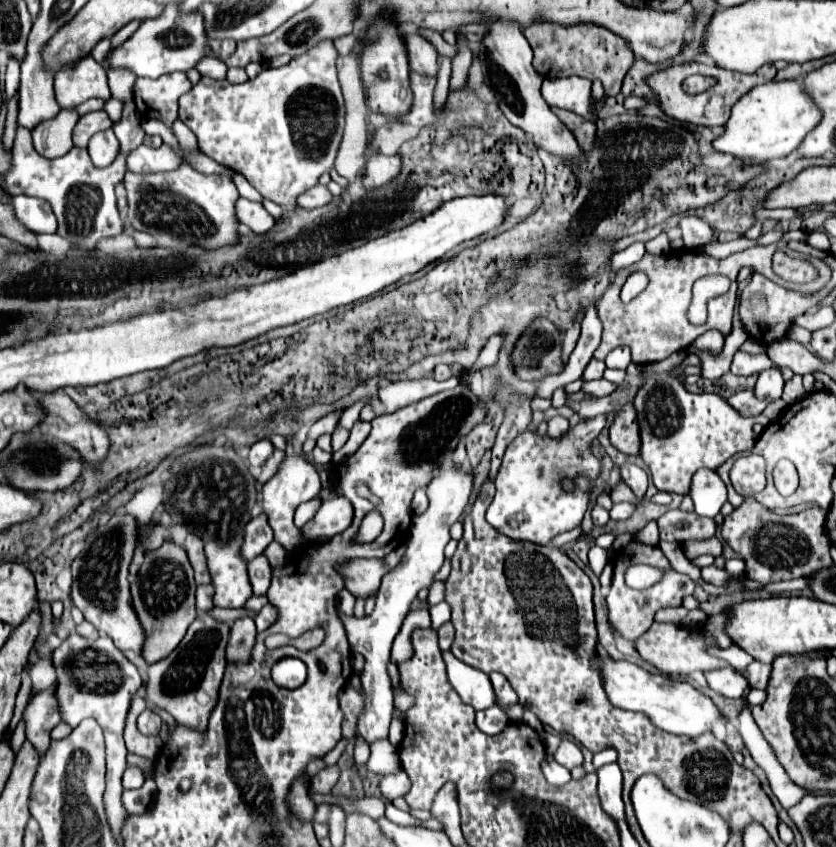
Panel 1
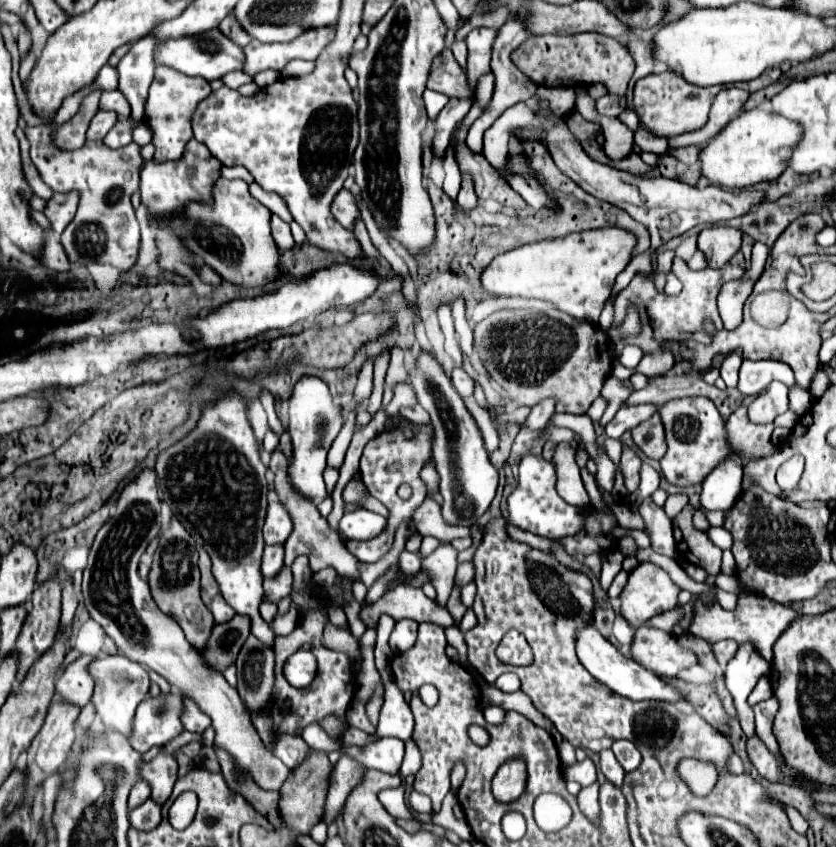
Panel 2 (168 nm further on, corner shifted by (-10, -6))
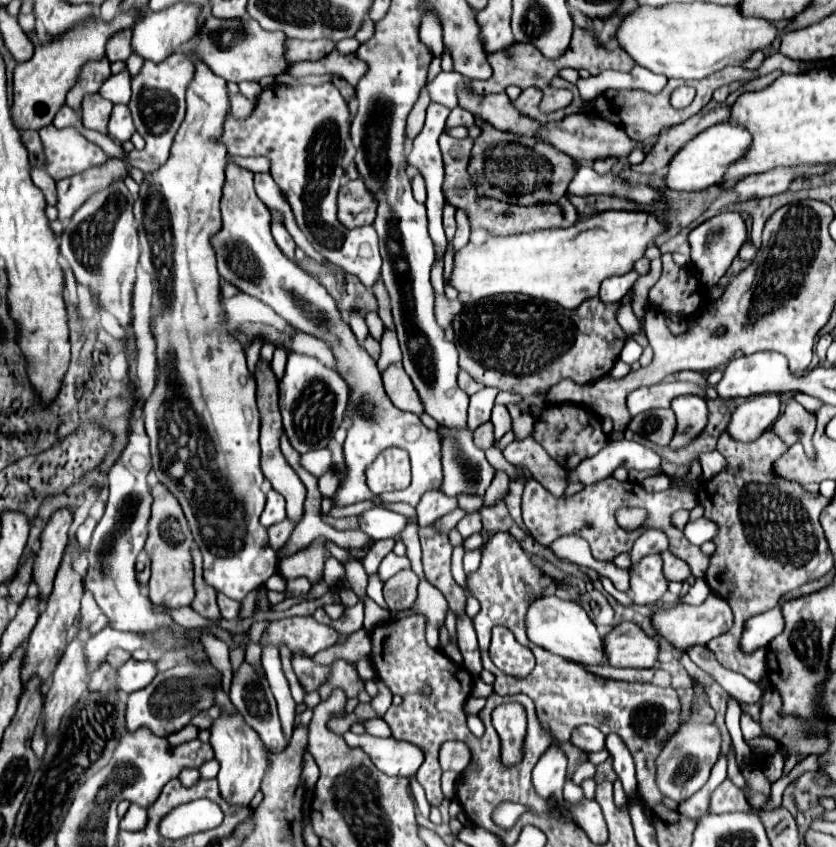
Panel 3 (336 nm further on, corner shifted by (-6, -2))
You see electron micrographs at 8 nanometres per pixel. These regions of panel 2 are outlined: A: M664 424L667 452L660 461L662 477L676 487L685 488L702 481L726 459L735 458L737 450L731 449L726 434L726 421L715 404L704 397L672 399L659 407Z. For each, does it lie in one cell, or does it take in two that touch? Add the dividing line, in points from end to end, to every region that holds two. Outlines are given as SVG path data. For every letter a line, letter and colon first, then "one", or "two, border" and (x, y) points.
A: one

